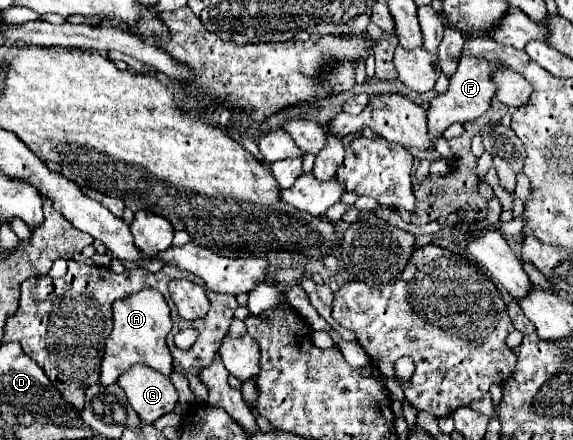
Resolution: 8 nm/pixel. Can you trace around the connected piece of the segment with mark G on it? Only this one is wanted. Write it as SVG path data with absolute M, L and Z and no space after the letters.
M146 364L128 368L116 384L126 392L126 398L140 420L148 424L172 412L178 402L178 392L170 378Z

